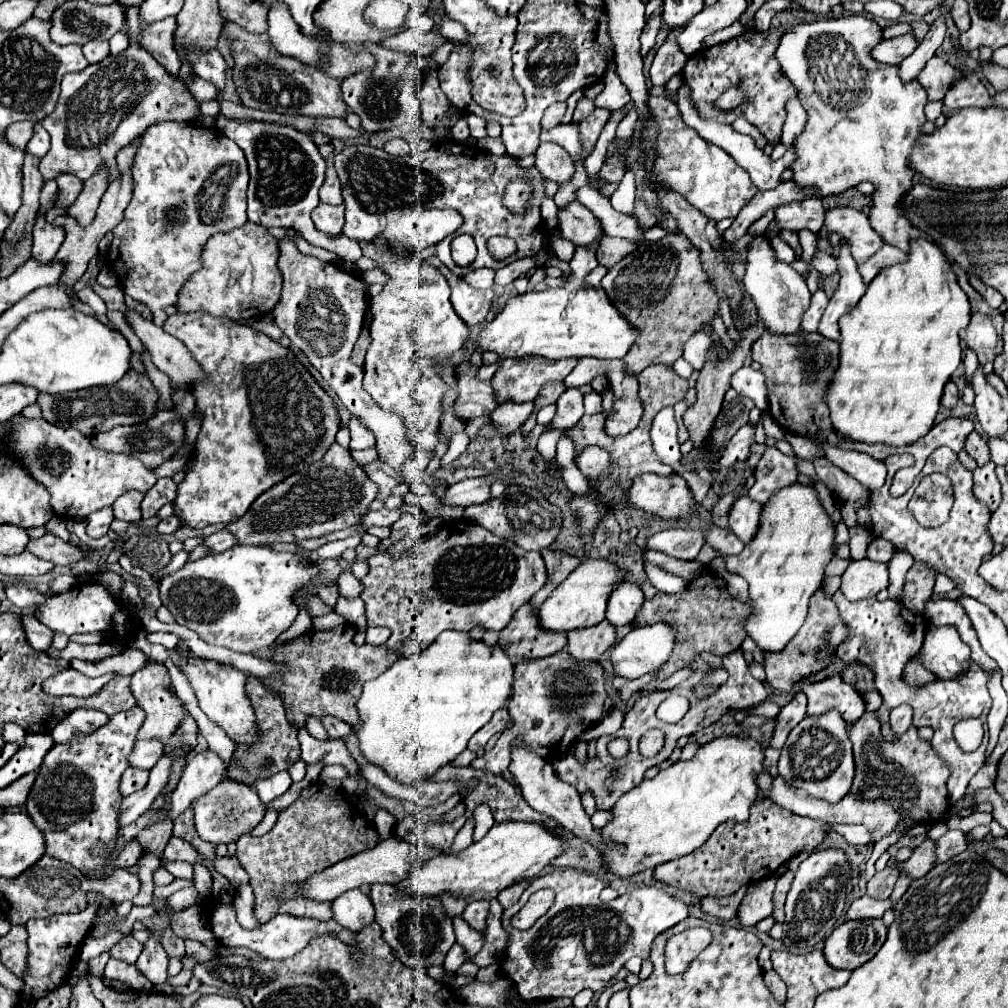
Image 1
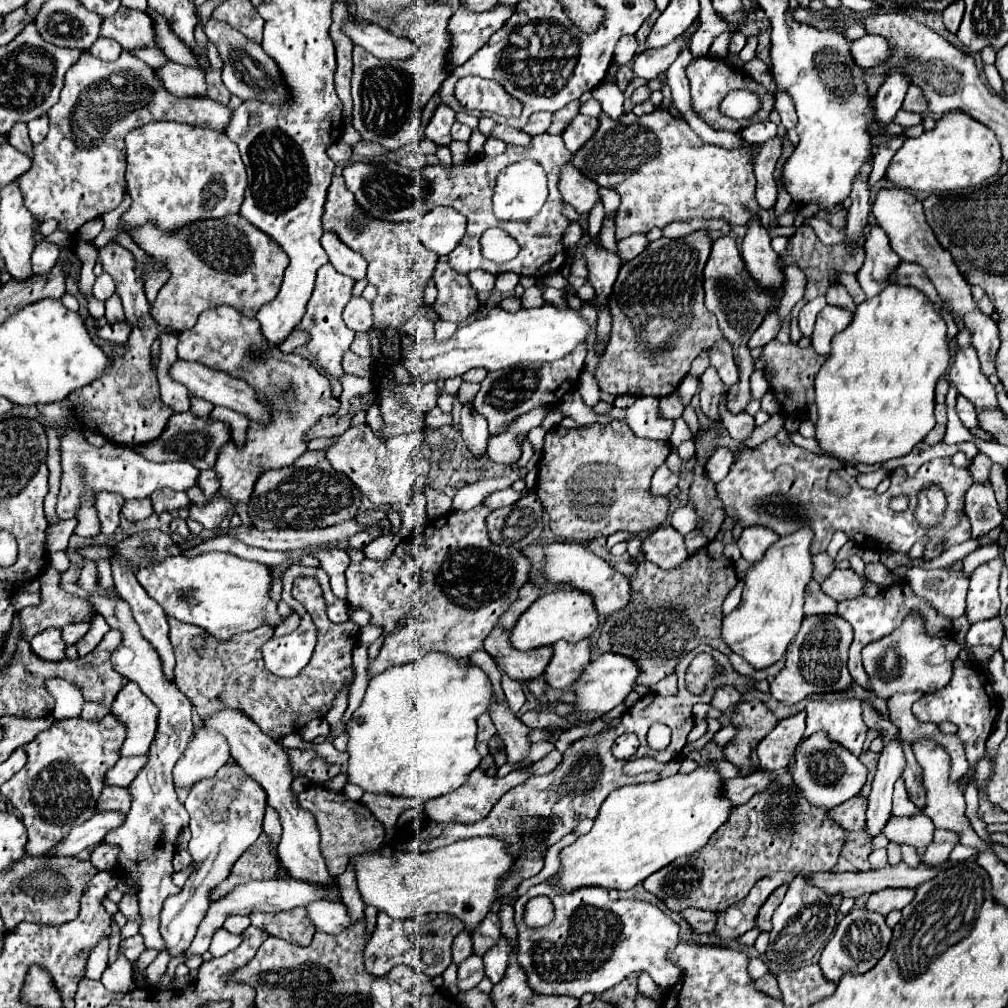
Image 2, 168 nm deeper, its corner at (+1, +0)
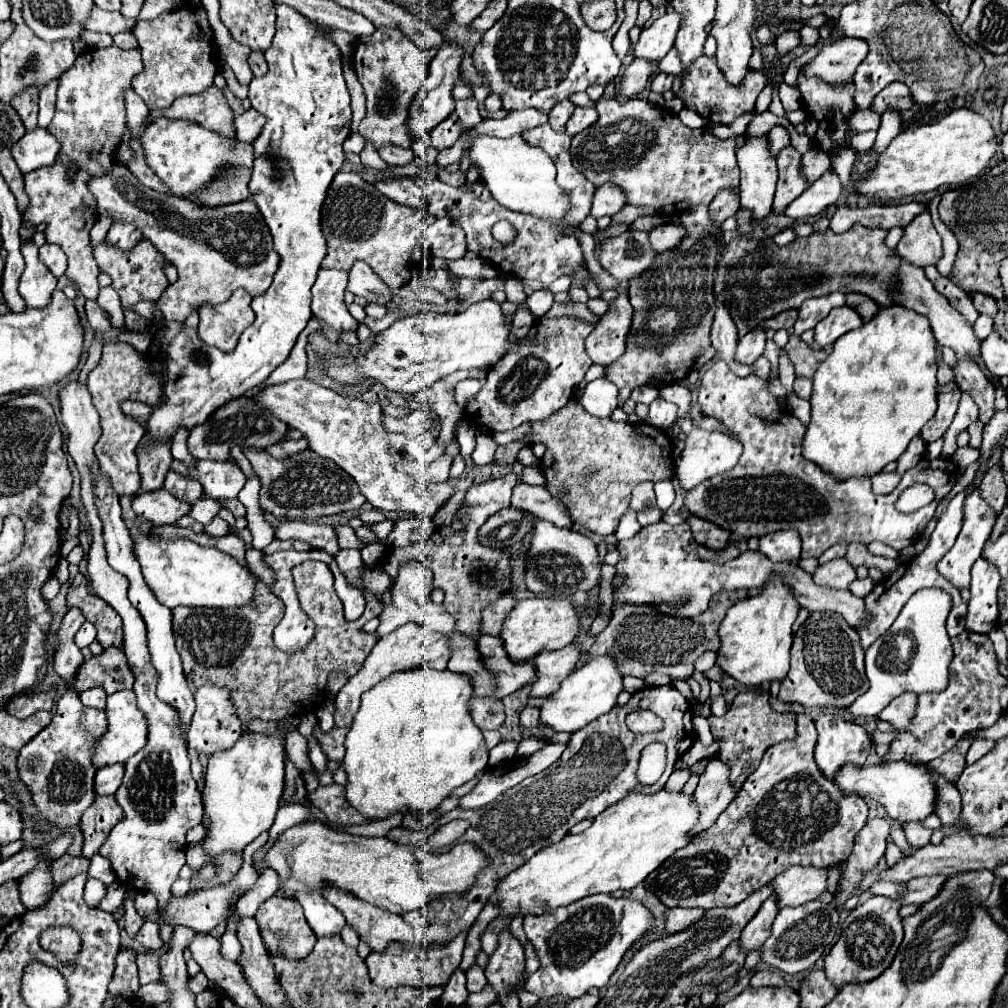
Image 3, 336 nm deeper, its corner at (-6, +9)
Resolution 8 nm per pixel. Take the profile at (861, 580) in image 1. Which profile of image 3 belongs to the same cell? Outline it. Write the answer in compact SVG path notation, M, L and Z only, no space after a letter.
M836 558L826 564L820 564L812 576L814 582L820 586L846 590L856 580L856 570L846 558Z

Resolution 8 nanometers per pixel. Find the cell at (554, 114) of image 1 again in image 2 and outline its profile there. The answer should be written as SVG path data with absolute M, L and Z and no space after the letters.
M543 111L543 113L531 115L531 119L527 121L527 125L521 131L527 135L539 135L539 133L545 133L549 125L551 125L551 113Z

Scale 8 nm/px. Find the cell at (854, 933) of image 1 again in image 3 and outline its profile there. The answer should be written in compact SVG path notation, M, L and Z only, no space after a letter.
M872 896L864 904L856 906L848 912L842 924L842 936L832 946L826 956L826 976L840 988L846 982L866 982L880 976L896 956L896 950L902 942L902 920L898 916L898 908L902 904L898 900L886 896Z

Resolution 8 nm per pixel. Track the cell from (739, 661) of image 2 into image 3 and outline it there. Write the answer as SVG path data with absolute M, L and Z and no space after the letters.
M706 652L706 654L702 654L700 658L698 658L698 662L696 662L696 670L698 672L706 672L706 670L710 670L714 664L716 664L716 658L718 658L718 652Z

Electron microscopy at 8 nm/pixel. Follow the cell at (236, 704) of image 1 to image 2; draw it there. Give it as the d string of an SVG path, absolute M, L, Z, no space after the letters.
M225 709L225 711L219 711L213 717L205 719L205 723L207 723L207 727L219 731L227 739L227 743L231 747L233 761L239 763L265 789L267 805L271 805L279 813L279 819L281 819L281 825L283 825L283 837L279 841L279 859L285 865L285 869L289 871L291 879L299 879L299 881L323 887L327 891L325 899L339 903L341 895L339 895L337 883L329 875L325 859L319 851L319 829L317 829L315 817L307 809L299 807L297 795L291 791L293 773L291 773L291 763L289 763L287 751L277 741L273 741L269 735L265 735L241 711Z

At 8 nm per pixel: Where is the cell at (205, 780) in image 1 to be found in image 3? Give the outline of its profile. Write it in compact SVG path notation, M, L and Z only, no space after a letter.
M200 686L194 698L196 698L196 712L188 728L188 746L204 756L212 756L214 752L230 750L242 734L242 722L234 714L234 706L228 700L228 690L218 688L218 686Z

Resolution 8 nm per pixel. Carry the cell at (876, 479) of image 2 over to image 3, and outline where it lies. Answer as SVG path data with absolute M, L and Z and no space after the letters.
M880 472L872 476L872 490L876 494L890 494L890 490L894 490L900 482L900 474L896 472Z

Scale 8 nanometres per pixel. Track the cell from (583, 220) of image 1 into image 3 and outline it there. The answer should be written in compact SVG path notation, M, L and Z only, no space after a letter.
M618 292L618 296L610 302L608 312L598 320L596 328L586 338L586 352L594 364L606 366L622 354L630 318L632 306L628 302L628 294Z

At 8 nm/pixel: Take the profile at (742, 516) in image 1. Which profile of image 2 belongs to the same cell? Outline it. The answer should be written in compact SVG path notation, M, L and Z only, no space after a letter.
M755 525L755 527L743 529L743 535L737 541L737 545L741 549L743 559L747 559L749 563L755 563L765 555L767 547L771 547L771 543L775 543L775 539L779 539L779 537L771 529Z

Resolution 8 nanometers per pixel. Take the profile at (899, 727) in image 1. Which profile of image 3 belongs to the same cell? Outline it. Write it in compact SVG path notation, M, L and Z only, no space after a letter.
M874 818L868 820L866 826L860 830L860 834L854 840L854 850L848 858L846 872L840 880L834 906L846 902L856 886L862 882L862 876L866 870L874 868L878 860L882 858L886 850L886 838L890 832L890 820L888 818Z

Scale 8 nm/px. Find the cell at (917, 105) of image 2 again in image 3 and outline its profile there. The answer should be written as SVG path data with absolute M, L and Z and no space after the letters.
M892 82L888 84L872 102L872 110L876 110L878 114L882 114L882 110L886 110L890 104L894 104L894 108L910 110L914 106L914 98L910 94L910 88L902 82Z

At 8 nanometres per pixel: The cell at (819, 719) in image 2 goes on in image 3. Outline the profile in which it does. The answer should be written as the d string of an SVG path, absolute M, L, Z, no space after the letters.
M830 712L816 714L814 724L818 730L818 742L816 742L814 758L816 758L816 764L824 776L828 776L832 780L838 766L844 766L846 762L854 762L854 764L862 766L866 762L866 758L872 750L872 738L864 726L860 726L852 720L844 720L840 714L830 714Z

